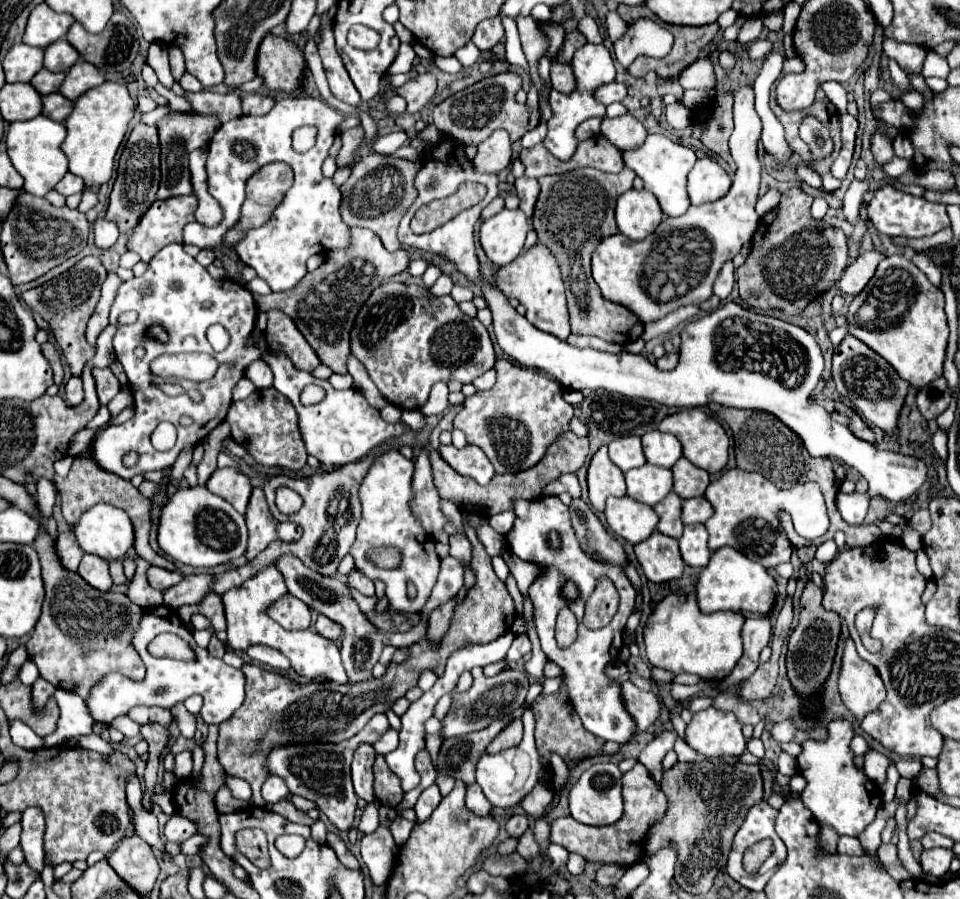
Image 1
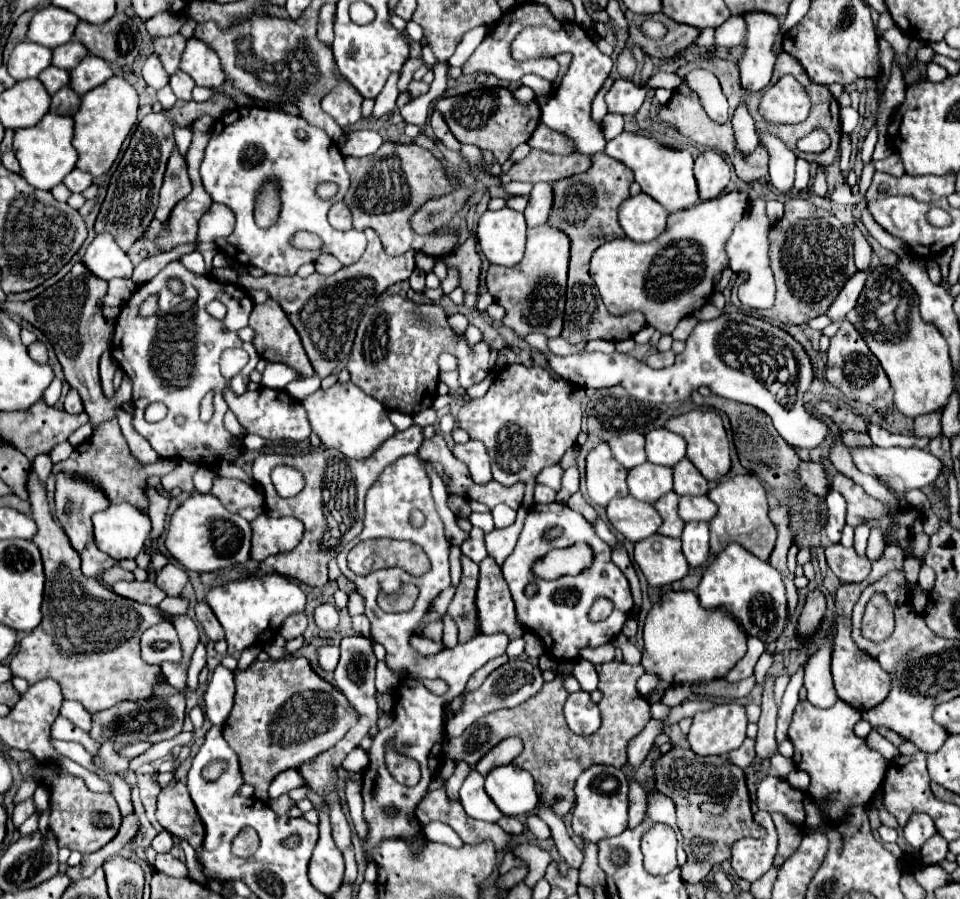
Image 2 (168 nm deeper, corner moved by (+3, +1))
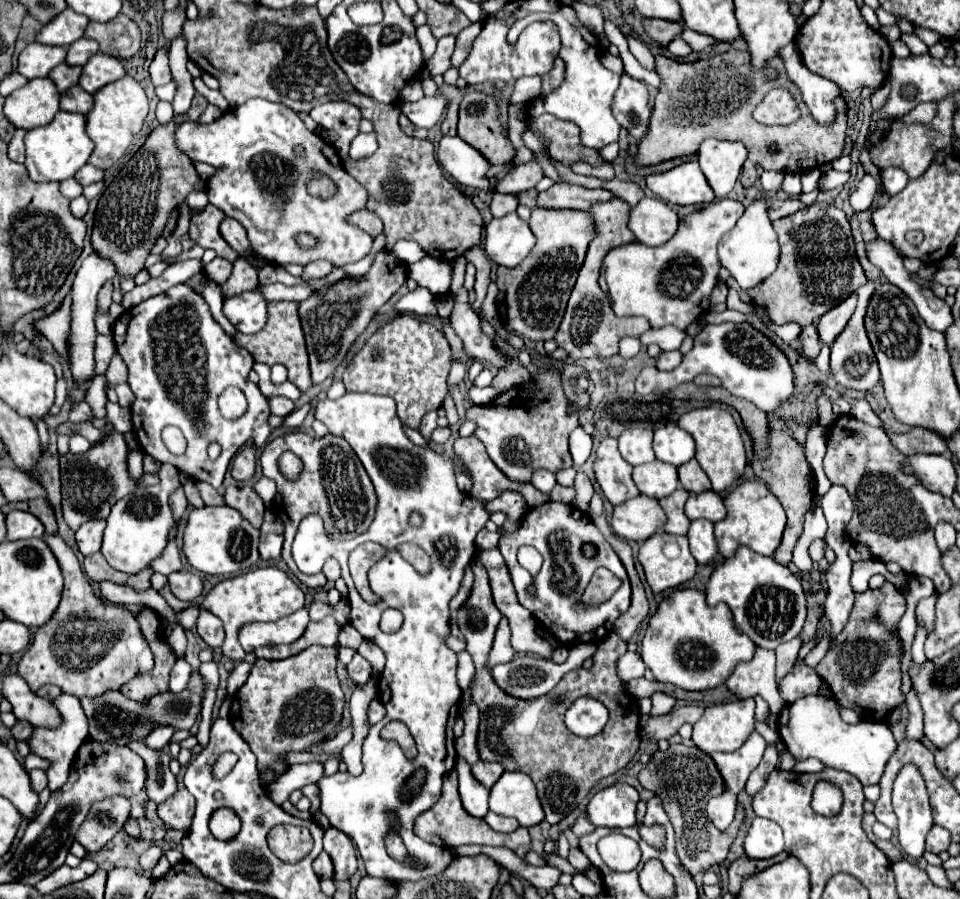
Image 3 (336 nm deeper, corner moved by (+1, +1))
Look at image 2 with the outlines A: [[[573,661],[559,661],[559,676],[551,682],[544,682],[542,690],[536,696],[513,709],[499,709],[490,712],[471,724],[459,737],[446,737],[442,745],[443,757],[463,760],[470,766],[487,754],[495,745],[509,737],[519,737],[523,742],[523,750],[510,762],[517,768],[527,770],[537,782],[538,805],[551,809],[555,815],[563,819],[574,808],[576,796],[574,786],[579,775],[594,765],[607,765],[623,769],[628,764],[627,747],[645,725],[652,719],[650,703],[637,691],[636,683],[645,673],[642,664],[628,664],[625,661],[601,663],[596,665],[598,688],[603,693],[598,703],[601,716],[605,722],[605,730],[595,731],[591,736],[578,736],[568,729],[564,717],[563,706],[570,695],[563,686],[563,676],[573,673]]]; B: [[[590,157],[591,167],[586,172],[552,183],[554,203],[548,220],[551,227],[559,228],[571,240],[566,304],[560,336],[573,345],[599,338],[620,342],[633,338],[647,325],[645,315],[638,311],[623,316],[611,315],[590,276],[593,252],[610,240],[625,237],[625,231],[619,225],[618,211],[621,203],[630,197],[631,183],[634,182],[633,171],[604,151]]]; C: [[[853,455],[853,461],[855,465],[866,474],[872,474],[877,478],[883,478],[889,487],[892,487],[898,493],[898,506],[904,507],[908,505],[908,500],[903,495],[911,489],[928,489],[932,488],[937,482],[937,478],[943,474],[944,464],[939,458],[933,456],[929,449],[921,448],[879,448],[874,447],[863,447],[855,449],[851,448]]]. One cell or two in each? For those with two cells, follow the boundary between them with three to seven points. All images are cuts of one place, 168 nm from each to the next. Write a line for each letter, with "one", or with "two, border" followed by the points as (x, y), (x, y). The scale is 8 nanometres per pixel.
A: one
B: one
C: one

